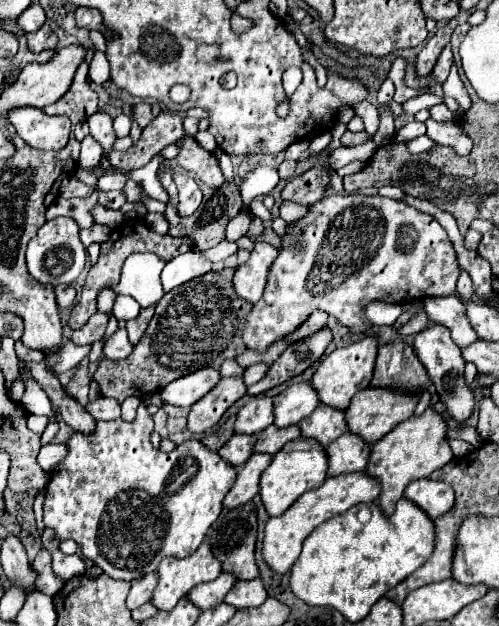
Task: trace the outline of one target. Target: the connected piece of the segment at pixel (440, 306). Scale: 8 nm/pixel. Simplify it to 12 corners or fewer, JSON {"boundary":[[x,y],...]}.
{"boundary":[[458,296],[426,298],[434,324],[452,332],[462,349],[480,336],[474,332]]}

